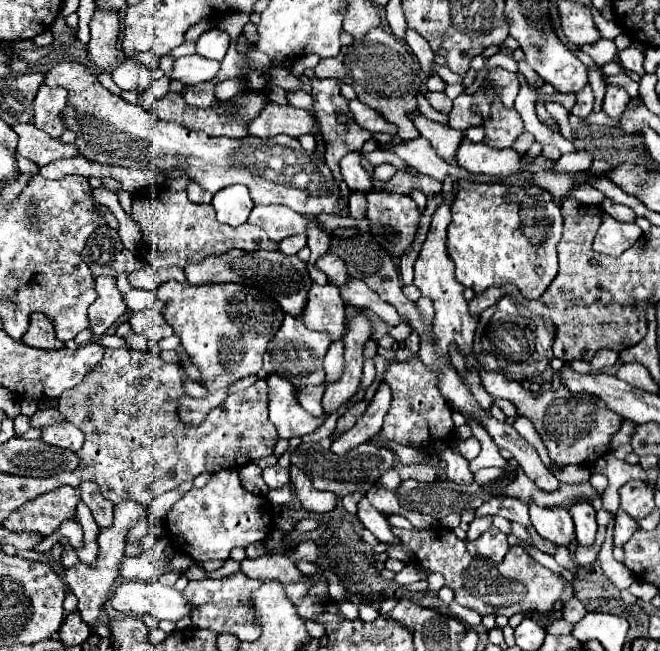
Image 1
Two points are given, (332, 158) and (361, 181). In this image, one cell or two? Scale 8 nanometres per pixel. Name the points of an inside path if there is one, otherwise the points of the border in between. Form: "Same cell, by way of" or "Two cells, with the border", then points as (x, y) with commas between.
Two cells, with the border (352, 192), (347, 187), (347, 183), (343, 181), (343, 177), (341, 177), (339, 161), (347, 153), (361, 152)

